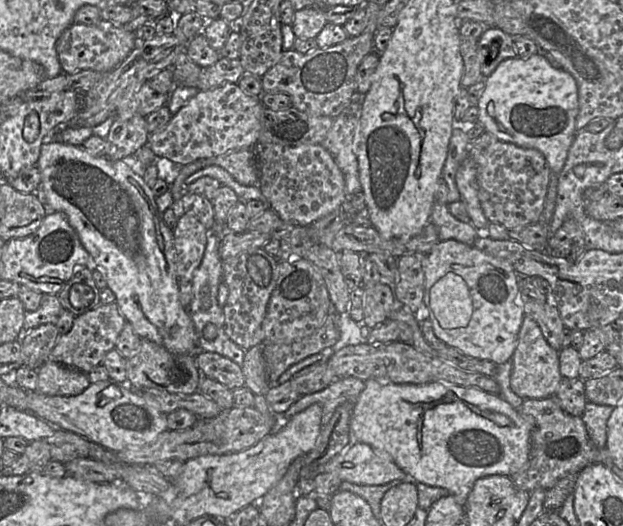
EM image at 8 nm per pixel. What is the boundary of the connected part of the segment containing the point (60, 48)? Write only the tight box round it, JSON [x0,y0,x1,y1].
[56,20,136,74]

